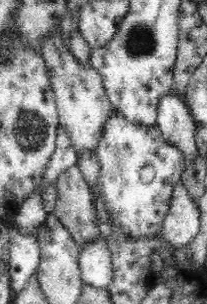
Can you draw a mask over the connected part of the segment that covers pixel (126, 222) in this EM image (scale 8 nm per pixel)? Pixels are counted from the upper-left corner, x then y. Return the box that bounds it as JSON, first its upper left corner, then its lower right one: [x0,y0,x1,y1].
[95,110,186,241]

